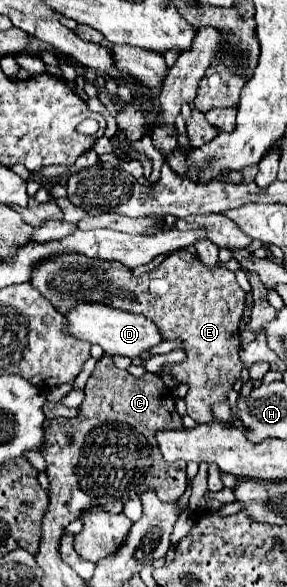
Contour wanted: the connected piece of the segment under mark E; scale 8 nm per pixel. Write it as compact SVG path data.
M177 250L165 256L165 260L153 268L147 274L135 276L131 268L123 266L121 262L113 260L101 260L101 258L87 258L83 254L71 252L71 254L57 254L47 258L45 262L37 262L31 272L31 286L37 288L53 306L57 312L67 314L71 312L77 304L83 302L95 302L95 304L107 304L111 308L119 308L125 312L137 312L147 318L151 318L165 340L183 340L183 348L187 352L187 362L181 364L165 364L167 368L179 382L189 384L189 392L185 396L187 402L187 414L199 422L199 424L209 424L215 422L217 418L213 416L213 404L227 400L227 394L231 392L233 384L237 382L241 374L241 360L239 360L239 320L245 308L245 292L235 280L235 274L227 268L219 270L209 270L203 266L201 260L197 260L195 254L187 250Z

